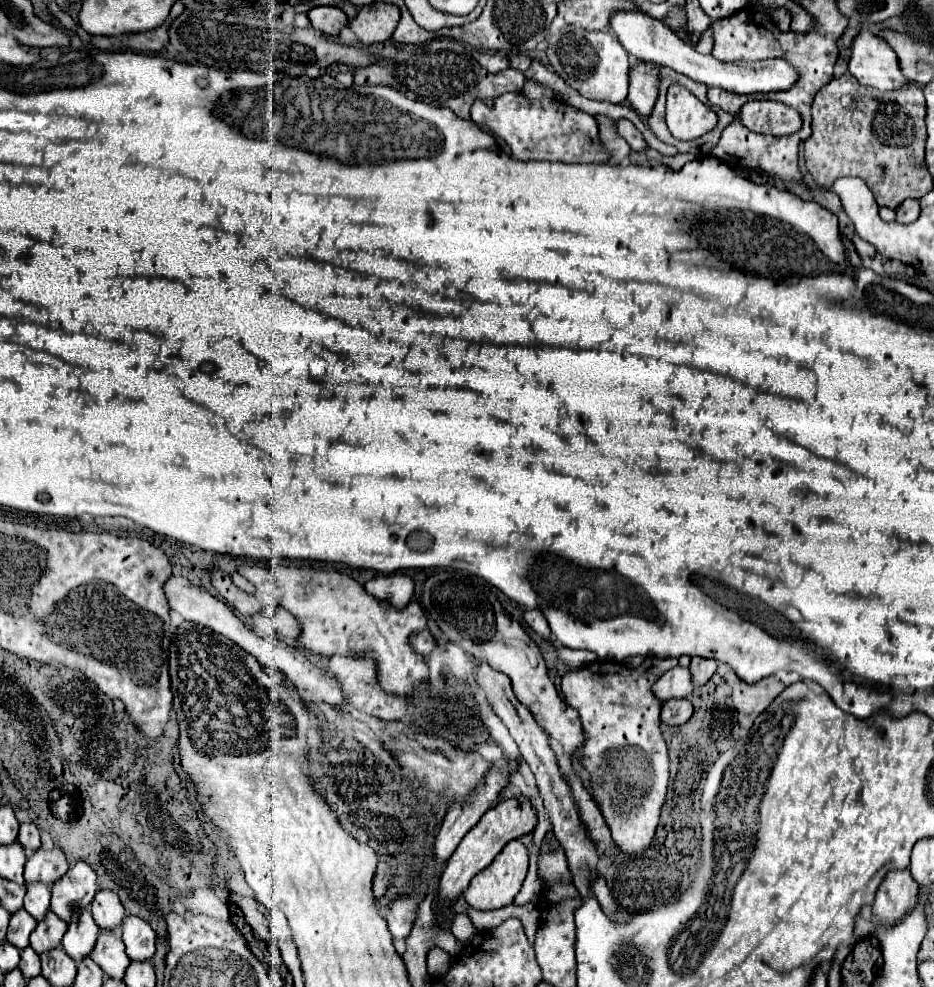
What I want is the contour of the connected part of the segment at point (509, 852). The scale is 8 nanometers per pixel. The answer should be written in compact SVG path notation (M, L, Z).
M512 840L494 858L494 862L486 870L482 870L482 874L474 876L468 890L464 892L464 900L474 910L496 910L496 908L508 906L508 904L512 904L514 896L520 892L526 872L528 872L528 850L524 848L524 844L520 840Z

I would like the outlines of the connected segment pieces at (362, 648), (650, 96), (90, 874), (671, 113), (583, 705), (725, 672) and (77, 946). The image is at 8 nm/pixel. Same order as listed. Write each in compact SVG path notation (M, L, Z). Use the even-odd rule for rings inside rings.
M240 566L238 572L248 578L256 586L256 600L262 606L282 606L286 608L296 620L300 622L300 636L298 644L302 650L308 650L312 654L322 654L322 656L366 656L376 662L376 672L378 672L378 684L384 692L390 692L400 698L412 696L414 690L418 690L426 680L428 680L428 664L426 660L414 652L410 646L410 636L414 632L426 630L426 614L420 608L416 600L410 600L410 604L402 610L394 608L390 602L378 600L370 596L362 584L358 584L355 579L345 573L331 570L322 570L309 567L288 567L288 566Z
M638 62L630 70L628 102L642 116L648 118L658 98L658 66L650 62Z
M84 860L76 862L74 866L68 868L66 876L62 876L62 880L58 880L58 884L52 886L50 908L64 922L68 922L72 910L80 906L88 906L96 890L98 890L96 872L88 868Z
M682 86L668 88L666 124L674 138L694 140L716 126L716 114Z
M646 658L638 668L592 662L562 676L564 700L578 710L582 720L586 740L580 764L590 774L592 796L614 842L632 856L642 854L652 844L666 798L670 760L660 730L662 704L654 696L652 684L674 666L678 666L678 658ZM632 746L642 750L632 750Z
M718 662L718 674L732 686L732 700L738 710L738 724L740 728L750 730L756 716L768 708L768 704L784 690L784 684L774 678L766 676L756 684L746 684L736 676L730 664Z
M86 908L86 912L78 912L78 916L74 916L74 924L68 924L66 936L62 938L62 948L78 962L94 948L98 930L98 924L94 924L94 918Z

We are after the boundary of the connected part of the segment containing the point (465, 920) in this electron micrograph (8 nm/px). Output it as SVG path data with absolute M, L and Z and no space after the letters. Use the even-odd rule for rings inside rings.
M457 914L455 916L451 923L451 932L464 945L467 945L478 933L475 926L465 914Z

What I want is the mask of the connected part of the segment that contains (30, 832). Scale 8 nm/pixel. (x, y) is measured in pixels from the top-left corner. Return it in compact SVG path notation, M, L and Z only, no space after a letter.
M22 822L20 824L20 832L18 832L18 842L26 848L28 854L32 854L34 850L38 850L40 846L40 830L34 822Z

